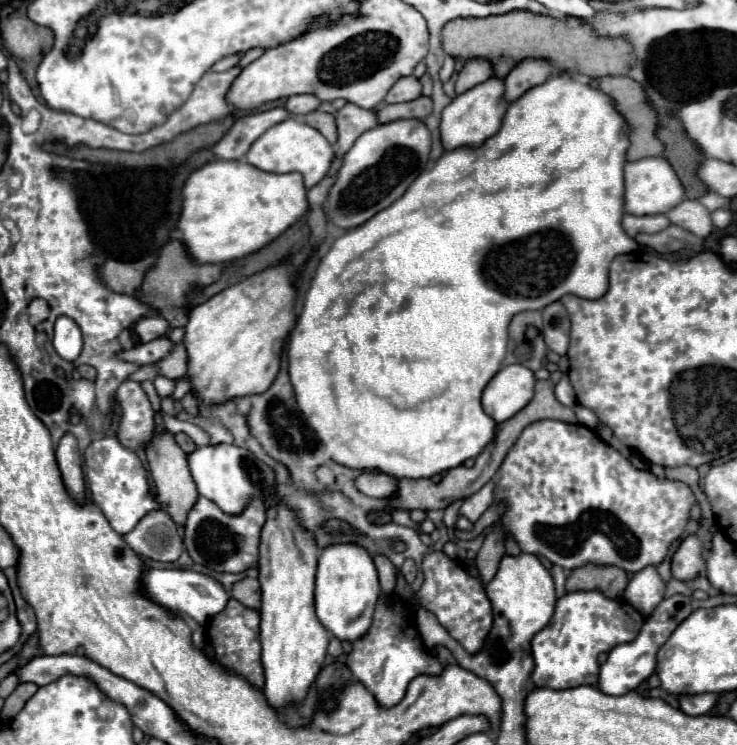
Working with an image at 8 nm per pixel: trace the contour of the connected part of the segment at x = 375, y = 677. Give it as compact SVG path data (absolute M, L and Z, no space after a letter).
M395 595L379 597L369 631L363 637L355 639L351 645L353 649L347 655L347 667L351 669L353 679L363 683L383 707L397 705L403 699L405 689L413 677L421 673L439 675L443 671L439 659L423 645L423 639L417 631L413 607Z

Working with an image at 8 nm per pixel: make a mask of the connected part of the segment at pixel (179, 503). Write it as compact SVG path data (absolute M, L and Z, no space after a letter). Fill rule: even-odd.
M169 431L153 433L153 437L145 443L145 455L147 455L147 461L149 461L149 469L151 469L151 477L153 477L159 501L165 505L165 511L173 517L173 521L177 525L183 525L189 509L195 505L197 495L199 495L197 487L195 487L195 483L189 475L187 455L183 453L183 449L177 445L175 437Z

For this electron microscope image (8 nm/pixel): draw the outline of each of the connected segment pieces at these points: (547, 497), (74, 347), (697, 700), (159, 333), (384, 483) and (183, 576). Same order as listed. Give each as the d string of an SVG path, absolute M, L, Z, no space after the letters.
M537 421L521 433L521 437L513 445L513 449L507 453L507 457L499 469L499 479L495 485L495 497L503 499L507 503L507 513L501 517L501 523L505 525L507 533L521 545L521 549L525 553L539 553L545 559L549 559L551 563L561 565L563 569L575 569L575 567L581 567L581 565L591 561L595 565L617 565L617 567L631 571L631 573L637 573L647 565L659 565L667 557L669 545L683 533L687 519L689 519L691 505L695 503L695 495L685 483L669 481L669 479L661 481L647 469L635 469L621 453L617 453L611 445L601 441L595 431L591 431L583 425L571 425L571 423L563 423L563 421Z
M59 317L55 321L53 347L59 353L59 357L63 357L65 361L75 361L79 357L83 341L81 341L81 331L73 319Z
M699 693L693 697L677 697L679 709L687 715L705 715L717 701L717 693Z
M149 317L149 319L139 319L135 323L135 333L139 337L139 341L147 343L147 341L153 341L157 337L163 337L167 335L171 329L169 321L163 319L163 317Z
M363 473L357 477L355 485L369 497L391 497L397 493L397 479L387 473Z
M149 567L143 573L143 585L145 585L145 595L149 599L191 617L199 625L207 625L207 621L213 619L217 613L221 613L221 609L225 609L229 601L227 589L215 577L197 573L191 569L151 569Z

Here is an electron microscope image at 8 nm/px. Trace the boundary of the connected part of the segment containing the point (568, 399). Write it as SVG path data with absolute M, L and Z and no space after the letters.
M563 373L561 381L555 385L555 397L561 405L573 405L573 389L571 389L567 373Z

